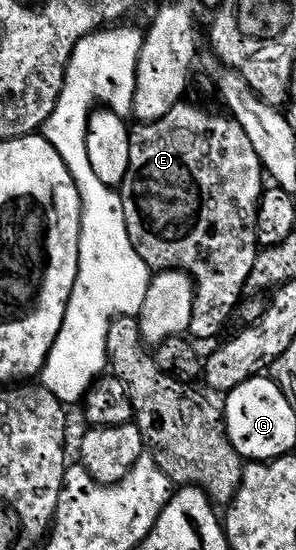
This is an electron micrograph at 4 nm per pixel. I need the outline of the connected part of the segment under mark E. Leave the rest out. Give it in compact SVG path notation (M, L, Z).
M184 101L178 103L161 121L152 123L139 123L131 131L129 141L129 173L125 173L125 181L121 188L123 204L125 205L125 225L129 229L129 237L133 241L133 249L137 249L139 256L149 265L157 265L159 271L183 271L195 281L195 304L189 332L192 340L215 339L227 327L227 322L236 314L240 299L247 291L249 273L253 273L253 265L260 262L261 248L257 241L257 213L259 212L259 199L265 190L265 172L261 161L257 157L257 149L245 137L245 129L230 114L218 115L215 111L206 111L195 103Z

